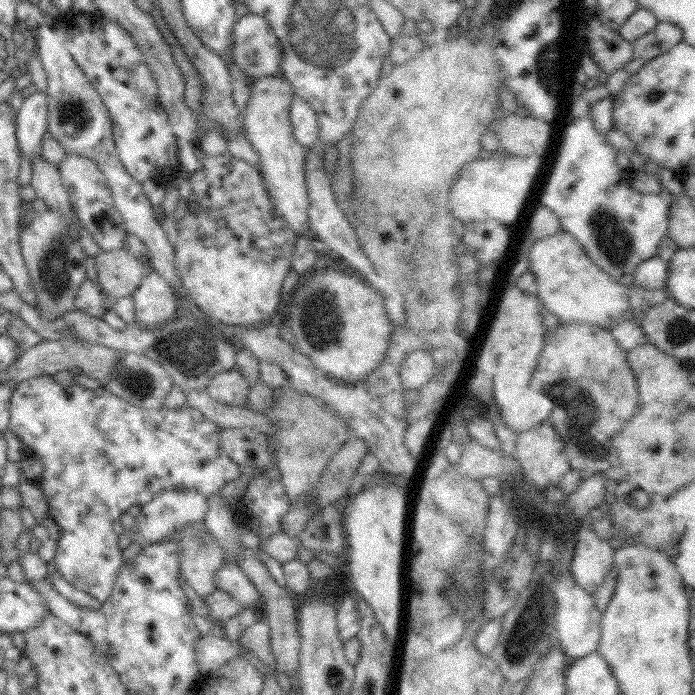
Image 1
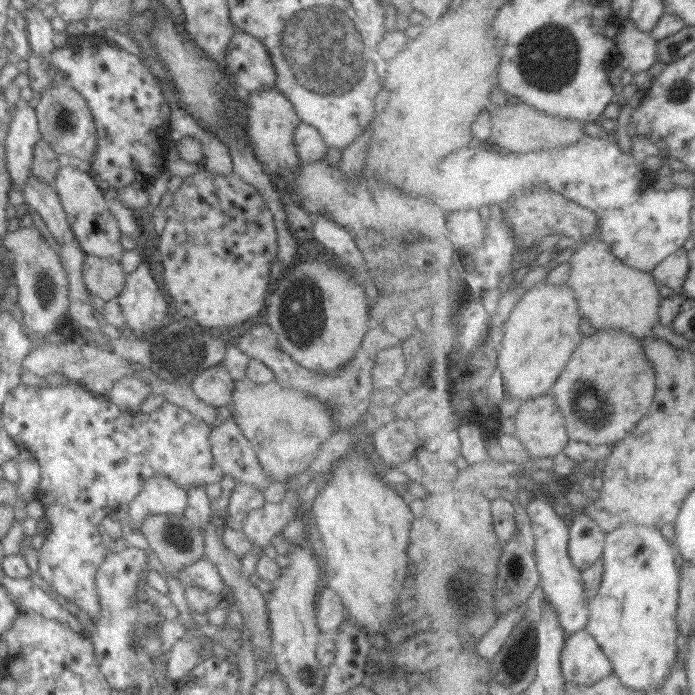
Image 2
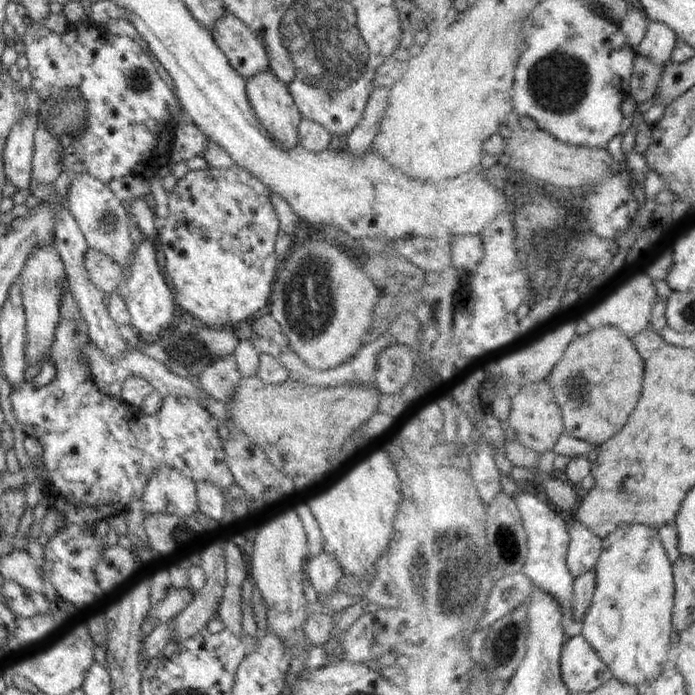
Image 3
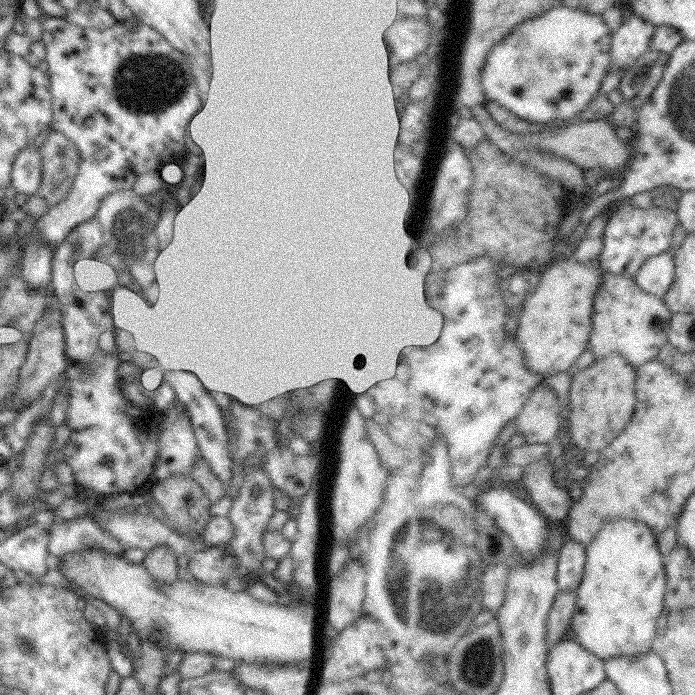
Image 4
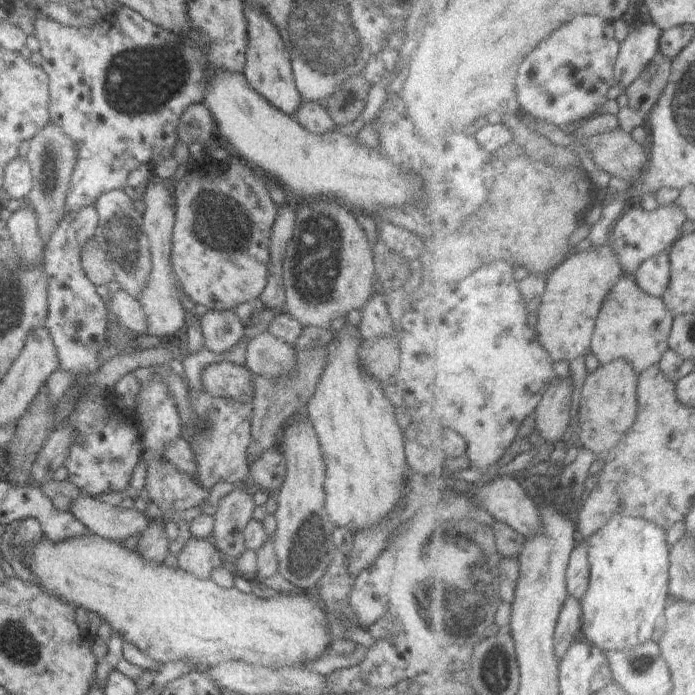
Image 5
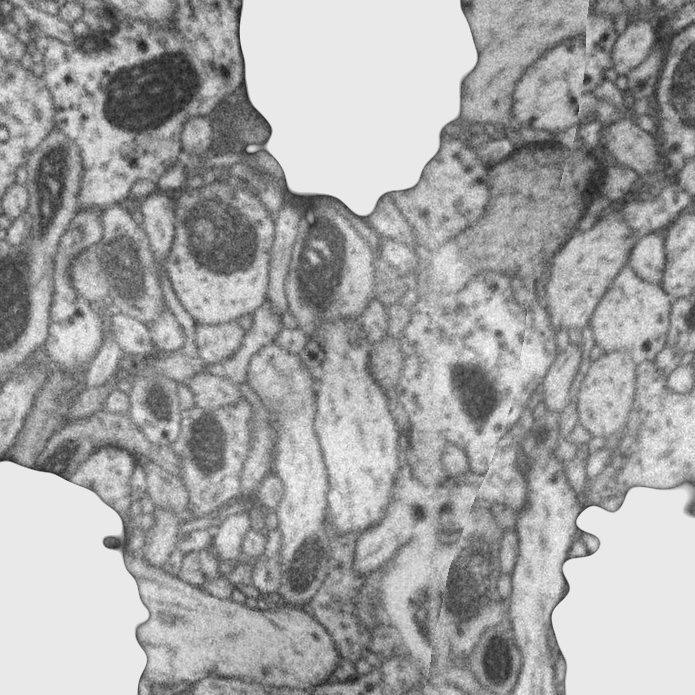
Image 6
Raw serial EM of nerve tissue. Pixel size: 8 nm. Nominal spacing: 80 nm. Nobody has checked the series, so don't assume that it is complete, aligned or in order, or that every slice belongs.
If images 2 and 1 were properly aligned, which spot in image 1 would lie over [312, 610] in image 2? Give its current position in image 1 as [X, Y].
[341, 611]

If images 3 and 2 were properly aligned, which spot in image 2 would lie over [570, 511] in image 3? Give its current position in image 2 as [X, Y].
[573, 509]

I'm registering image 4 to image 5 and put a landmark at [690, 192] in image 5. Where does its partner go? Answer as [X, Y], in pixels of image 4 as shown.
[684, 191]

